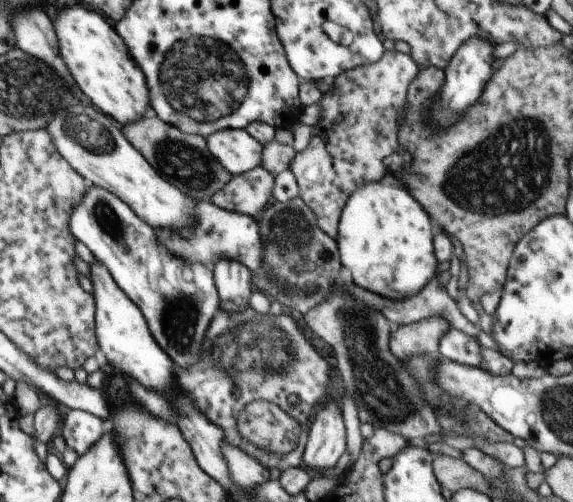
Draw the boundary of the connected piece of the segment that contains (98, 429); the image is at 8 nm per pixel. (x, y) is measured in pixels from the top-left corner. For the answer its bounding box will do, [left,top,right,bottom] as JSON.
[59,409,108,455]

